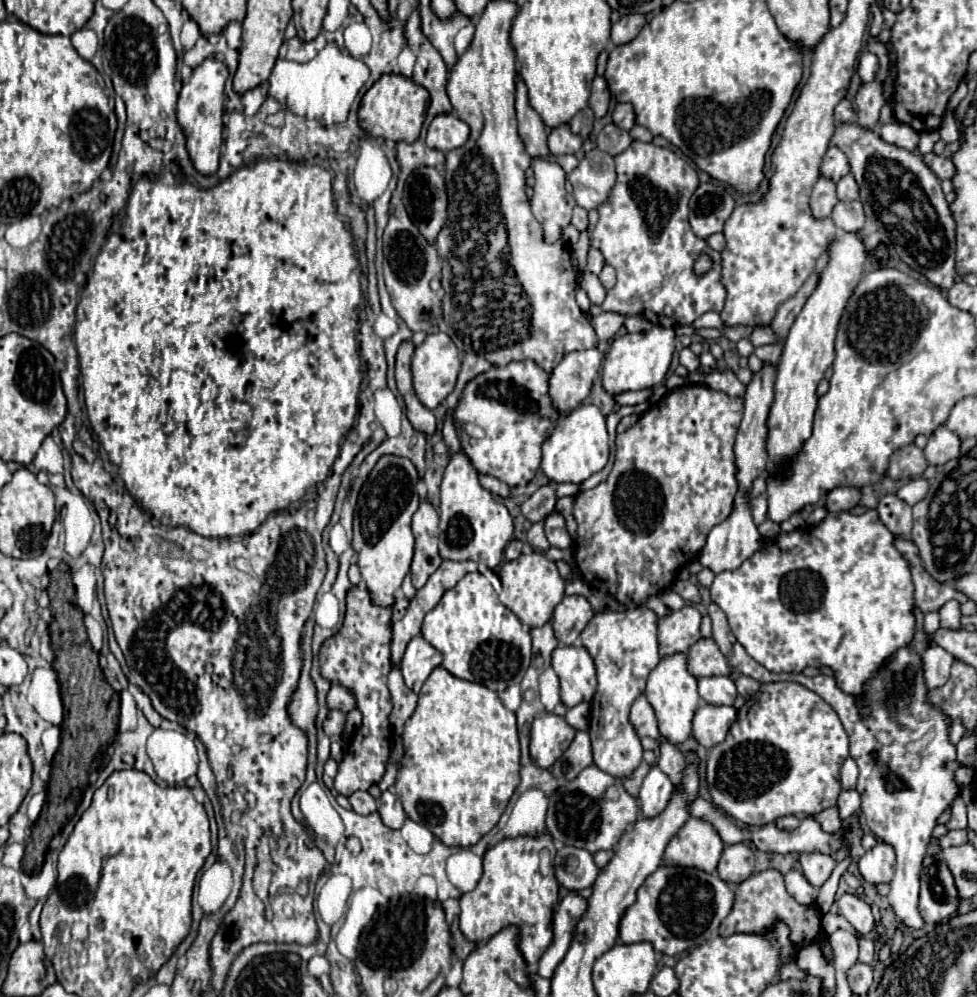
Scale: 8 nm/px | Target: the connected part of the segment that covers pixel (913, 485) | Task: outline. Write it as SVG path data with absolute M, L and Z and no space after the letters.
M912 479L908 483L904 483L900 489L898 489L898 497L902 501L906 501L908 505L916 505L918 501L922 501L928 493L928 481L926 479Z

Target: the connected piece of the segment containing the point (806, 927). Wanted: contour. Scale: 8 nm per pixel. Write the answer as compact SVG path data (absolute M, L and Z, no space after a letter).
M766 869L762 873L750 875L746 881L738 883L734 889L734 907L730 911L730 915L722 921L718 935L722 937L730 937L734 933L768 933L778 921L784 921L790 927L790 941L794 945L794 953L790 957L788 963L784 963L780 967L780 979L798 979L804 981L806 973L796 965L794 955L798 953L800 947L812 945L814 941L820 939L822 935L822 913L818 909L818 905L800 905L792 895L788 895L786 887L784 887L784 879L782 873L776 869Z

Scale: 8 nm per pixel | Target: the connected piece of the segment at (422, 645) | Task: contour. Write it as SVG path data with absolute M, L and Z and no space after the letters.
M422 635L414 637L406 647L406 653L402 657L402 667L400 667L406 685L414 693L420 693L432 669L436 669L440 663L442 663L442 653L436 651L428 641L424 641Z

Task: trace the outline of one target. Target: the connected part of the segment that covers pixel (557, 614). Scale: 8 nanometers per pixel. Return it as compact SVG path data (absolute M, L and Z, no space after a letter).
M566 595L554 609L552 627L562 645L572 645L584 627L592 621L594 607L582 595Z

